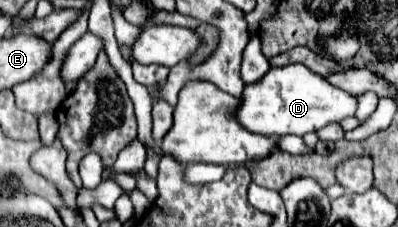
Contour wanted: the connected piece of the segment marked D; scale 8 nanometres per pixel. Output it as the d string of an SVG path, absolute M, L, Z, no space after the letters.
M289 64L283 68L271 68L261 80L245 84L239 96L239 112L235 116L243 128L255 134L305 136L307 132L321 130L329 122L341 122L343 118L353 116L355 110L357 102L351 94L331 86L323 76L311 72L303 64Z

